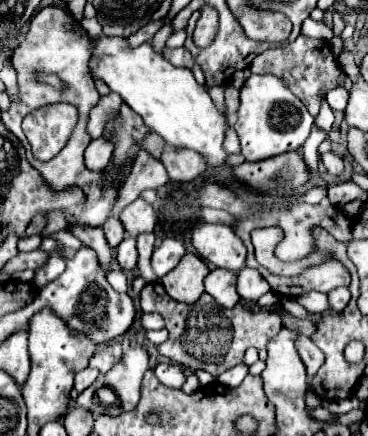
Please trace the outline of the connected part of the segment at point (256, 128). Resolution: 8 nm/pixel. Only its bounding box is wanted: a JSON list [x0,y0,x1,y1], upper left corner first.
[234,74,314,162]

